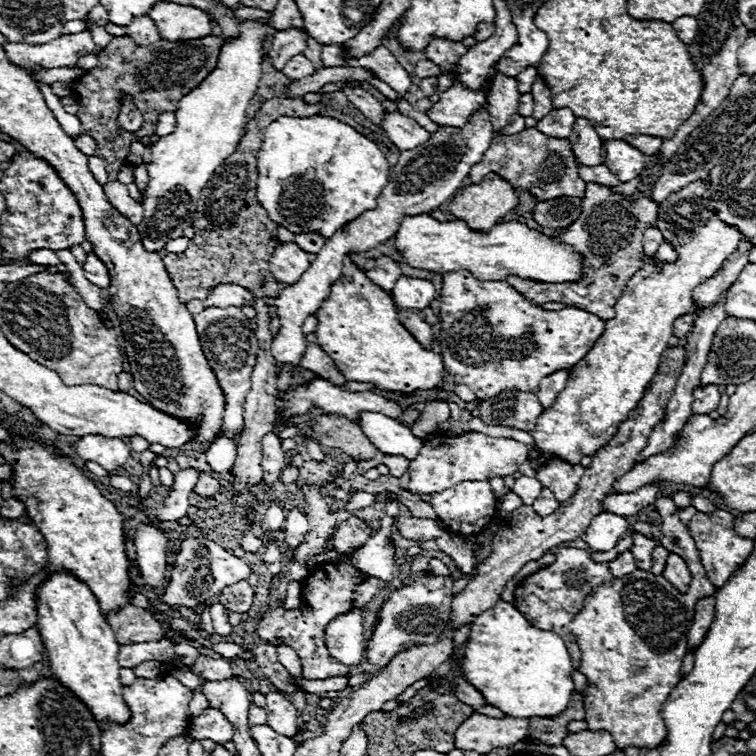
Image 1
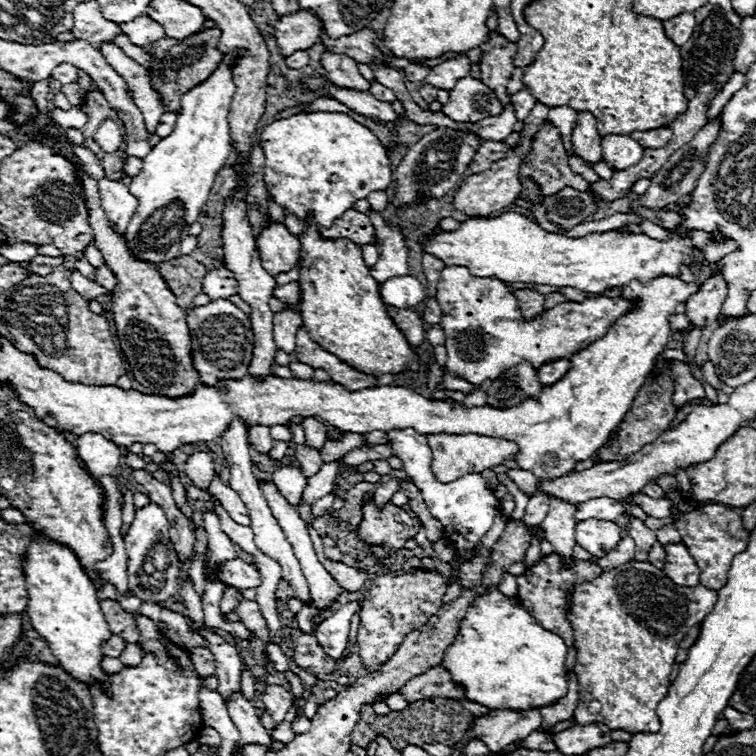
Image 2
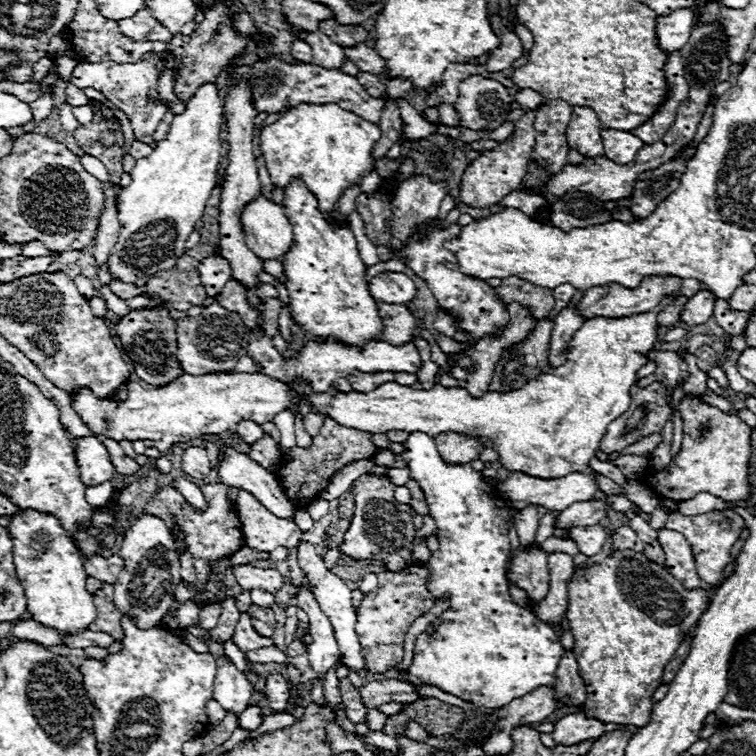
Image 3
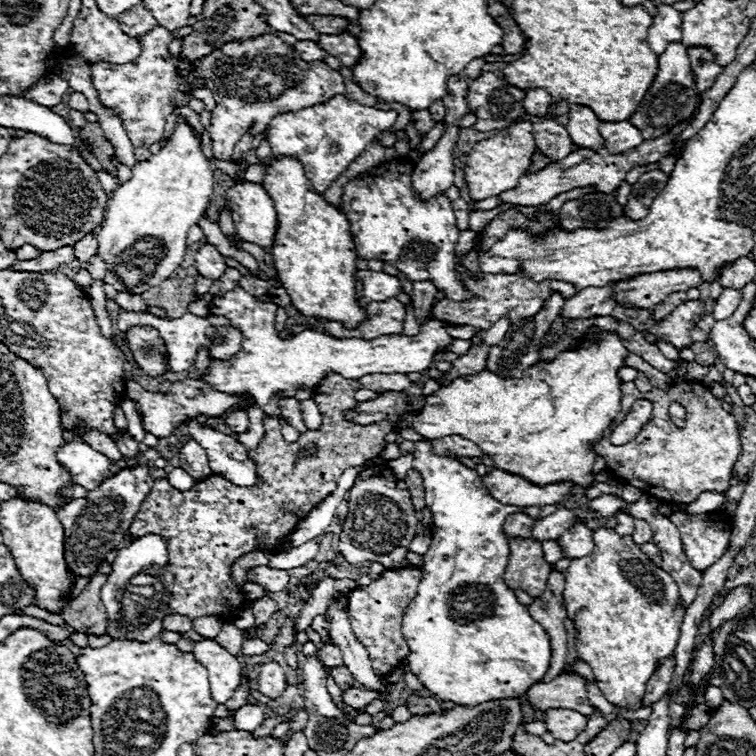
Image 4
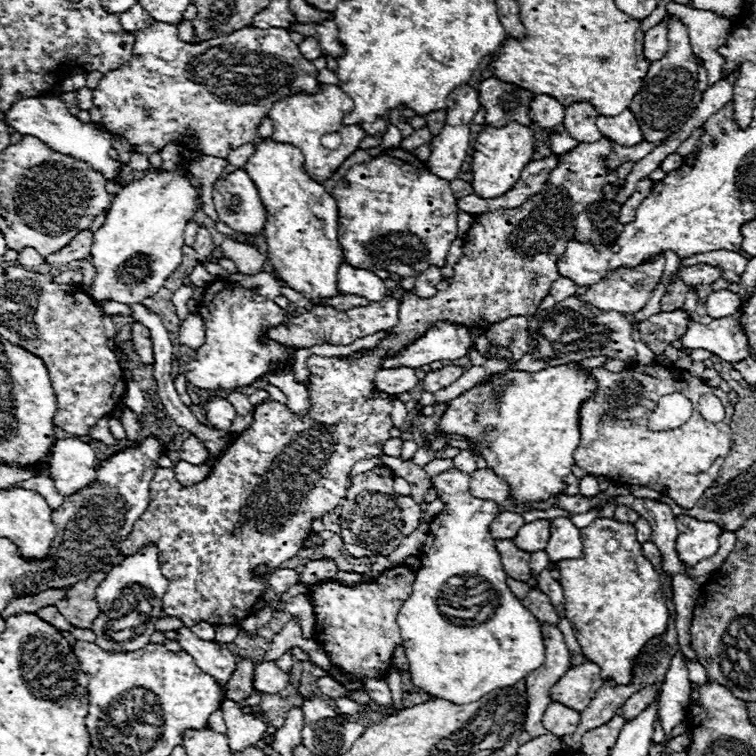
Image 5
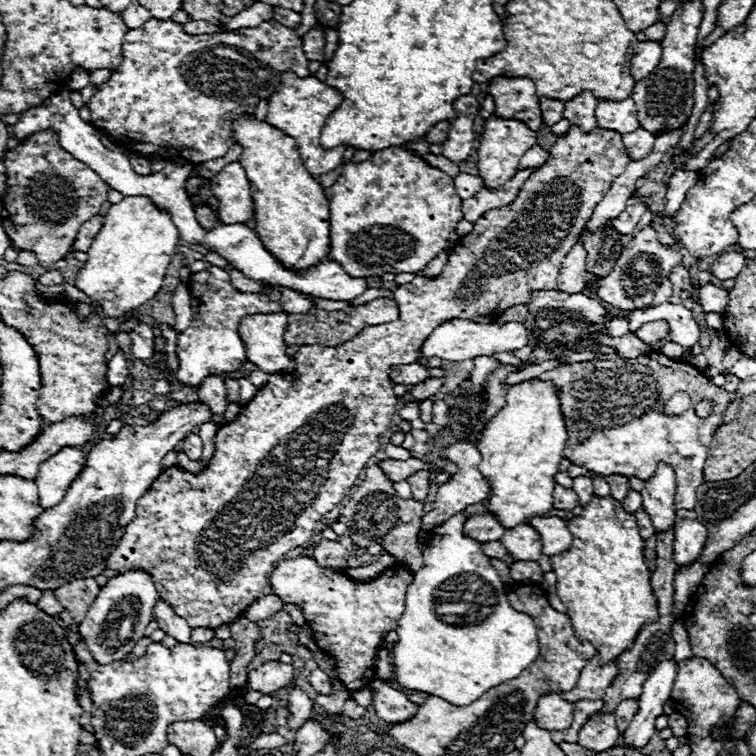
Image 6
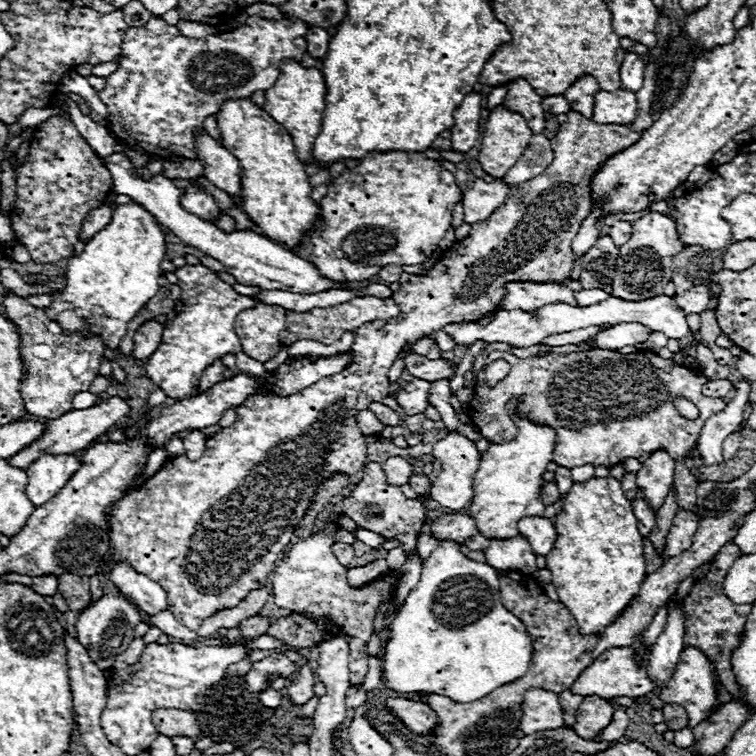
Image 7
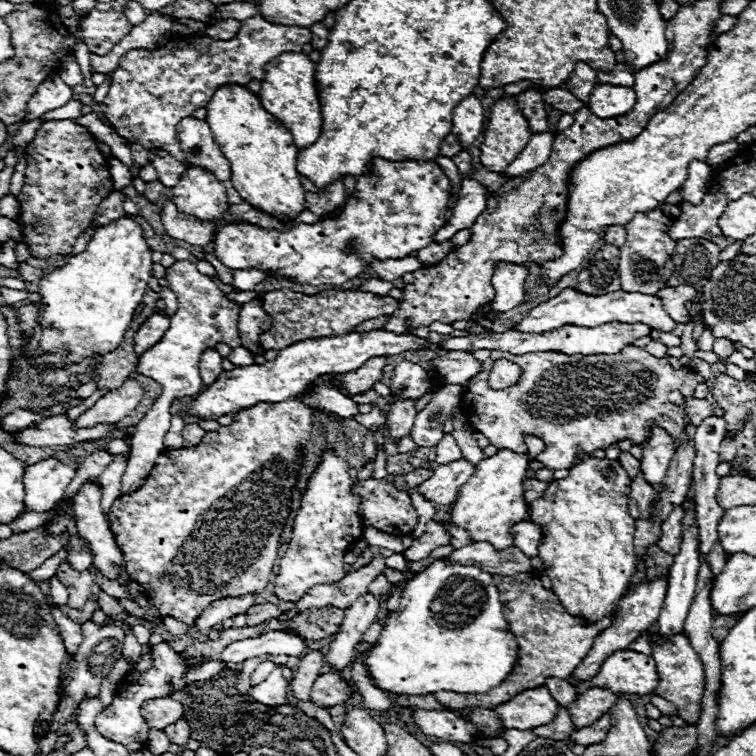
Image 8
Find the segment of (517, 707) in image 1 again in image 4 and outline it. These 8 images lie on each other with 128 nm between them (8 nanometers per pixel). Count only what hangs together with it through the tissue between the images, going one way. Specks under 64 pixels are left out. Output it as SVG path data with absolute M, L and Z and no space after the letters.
M420 440L416 442L416 448L414 448L414 468L422 474L424 478L424 490L426 490L426 506L432 510L432 542L430 542L430 548L428 552L424 554L424 564L422 564L422 580L418 584L418 594L414 596L414 602L410 602L410 606L406 608L406 614L402 618L402 632L404 632L404 638L408 642L408 648L410 648L410 654L406 656L406 662L412 670L412 674L422 682L422 686L426 690L430 690L436 698L440 700L450 700L450 702L456 702L456 704L482 704L482 702L488 702L488 700L500 700L500 698L520 698L536 680L540 680L548 666L550 666L550 640L544 632L544 628L530 616L528 608L524 604L520 604L516 600L516 594L512 588L506 586L504 582L504 570L506 570L506 564L508 564L508 536L502 532L502 524L506 520L508 514L516 514L516 512L524 512L528 514L530 518L540 518L540 506L508 506L508 504L500 504L496 498L490 496L490 492L482 486L480 482L480 476L476 474L476 470L460 464L458 460L454 458L440 458L440 456L434 456L430 454L430 440Z

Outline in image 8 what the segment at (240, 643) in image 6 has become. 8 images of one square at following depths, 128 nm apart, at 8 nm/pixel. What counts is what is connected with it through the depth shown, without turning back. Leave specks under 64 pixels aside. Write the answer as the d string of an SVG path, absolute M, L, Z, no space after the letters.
M264 602L264 604L254 604L252 608L248 608L248 626L256 626L256 624L262 624L270 618L276 618L280 612L278 612L278 606L270 604L270 602Z

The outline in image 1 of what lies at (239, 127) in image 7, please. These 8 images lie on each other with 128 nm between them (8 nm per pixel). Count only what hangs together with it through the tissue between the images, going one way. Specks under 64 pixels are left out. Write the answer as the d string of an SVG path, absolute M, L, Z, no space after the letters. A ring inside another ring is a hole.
M350 256L344 258L342 278L332 286L326 302L314 314L318 326L314 336L326 354L334 358L344 378L354 382L372 382L380 390L410 394L414 390L432 390L444 386L444 364L440 354L424 350L414 336L400 324L398 308L388 292L366 278ZM346 278L346 286L342 282Z

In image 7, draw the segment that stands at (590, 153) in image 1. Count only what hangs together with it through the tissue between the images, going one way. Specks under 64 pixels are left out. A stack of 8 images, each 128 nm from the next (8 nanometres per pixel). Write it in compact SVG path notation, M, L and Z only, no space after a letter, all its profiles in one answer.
M588 74L578 78L578 82L574 82L574 86L570 86L570 90L566 90L566 94L564 94L570 102L570 110L576 110L582 116L592 118L596 90L598 90L598 82L594 78L590 78Z

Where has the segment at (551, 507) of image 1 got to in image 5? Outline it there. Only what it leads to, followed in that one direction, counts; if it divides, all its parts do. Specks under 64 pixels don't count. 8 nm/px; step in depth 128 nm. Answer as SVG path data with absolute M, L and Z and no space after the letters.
M500 512L498 518L494 518L494 522L490 524L490 534L494 540L506 540L506 538L514 538L518 534L518 528L524 524L526 520L522 518L522 514L516 512Z

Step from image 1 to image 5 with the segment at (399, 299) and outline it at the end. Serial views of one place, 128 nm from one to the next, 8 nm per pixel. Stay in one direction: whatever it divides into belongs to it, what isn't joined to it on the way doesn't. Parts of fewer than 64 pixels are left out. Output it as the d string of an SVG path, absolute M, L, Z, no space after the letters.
M342 264L338 270L338 290L342 296L348 296L348 294L364 296L370 302L374 300L378 302L386 296L386 286L382 278L362 268L354 270L348 264Z

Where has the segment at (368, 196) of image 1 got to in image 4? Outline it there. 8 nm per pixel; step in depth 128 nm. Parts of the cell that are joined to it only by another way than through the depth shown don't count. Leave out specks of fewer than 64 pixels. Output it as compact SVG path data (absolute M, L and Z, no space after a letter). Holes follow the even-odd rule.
M336 94L328 102L318 106L308 106L296 112L276 114L268 126L268 142L274 156L296 156L306 172L306 178L312 182L318 194L324 194L326 188L348 168L348 164L366 150L368 144L386 128L396 122L396 110L376 110L362 106L348 96ZM338 142L340 152L330 154L330 144Z

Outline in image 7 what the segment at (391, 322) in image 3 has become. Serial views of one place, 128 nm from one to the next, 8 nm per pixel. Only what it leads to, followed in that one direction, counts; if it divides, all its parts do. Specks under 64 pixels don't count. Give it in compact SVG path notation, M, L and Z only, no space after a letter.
M376 296L354 298L344 304L336 304L336 306L328 306L328 308L312 308L308 312L286 310L286 330L282 330L282 334L280 334L280 342L286 346L294 344L296 340L316 340L322 344L332 344L332 342L340 340L340 336L344 332L352 332L366 322L394 318L394 316L398 316L398 312L400 310L392 298L376 298Z

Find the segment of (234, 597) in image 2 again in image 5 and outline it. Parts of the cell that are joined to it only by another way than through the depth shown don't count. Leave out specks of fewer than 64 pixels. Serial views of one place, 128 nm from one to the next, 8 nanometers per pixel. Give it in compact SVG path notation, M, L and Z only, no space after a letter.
M194 624L194 628L190 628L200 640L214 640L214 630L216 626L208 626L208 624Z

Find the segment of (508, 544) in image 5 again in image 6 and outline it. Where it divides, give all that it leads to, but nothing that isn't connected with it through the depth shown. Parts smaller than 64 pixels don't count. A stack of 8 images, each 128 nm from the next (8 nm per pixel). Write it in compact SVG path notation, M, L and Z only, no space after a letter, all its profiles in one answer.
M484 542L484 544L482 544L482 552L484 552L486 556L490 556L490 558L500 558L500 560L504 560L508 566L514 564L514 560L508 556L506 548L504 548L500 542Z

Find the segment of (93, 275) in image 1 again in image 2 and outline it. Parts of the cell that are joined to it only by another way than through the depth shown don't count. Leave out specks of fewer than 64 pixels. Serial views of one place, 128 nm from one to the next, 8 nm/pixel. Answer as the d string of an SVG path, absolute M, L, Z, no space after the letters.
M102 266L102 268L96 268L96 276L98 276L98 284L100 286L104 286L106 290L114 290L116 288L116 276L114 276L114 272L110 270L110 268L106 268L106 266Z

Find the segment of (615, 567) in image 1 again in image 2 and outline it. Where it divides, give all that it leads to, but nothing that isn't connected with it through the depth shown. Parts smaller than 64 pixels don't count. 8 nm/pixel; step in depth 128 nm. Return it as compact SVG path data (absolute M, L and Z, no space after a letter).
M624 536L624 538L618 542L618 546L616 546L614 550L610 550L610 554L606 554L604 558L589 561L598 564L598 566L604 568L604 570L606 570L606 568L614 568L614 566L620 566L620 564L624 564L626 560L632 560L632 558L634 558L634 552L636 552L634 546L636 546L634 540L632 540L630 536Z

